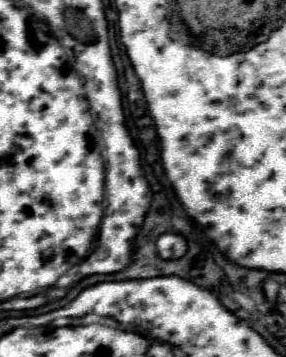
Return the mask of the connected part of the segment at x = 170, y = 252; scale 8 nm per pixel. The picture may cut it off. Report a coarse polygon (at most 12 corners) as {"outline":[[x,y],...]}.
{"outline":[[165,232],[157,238],[163,260],[185,256],[187,240],[181,234]]}

